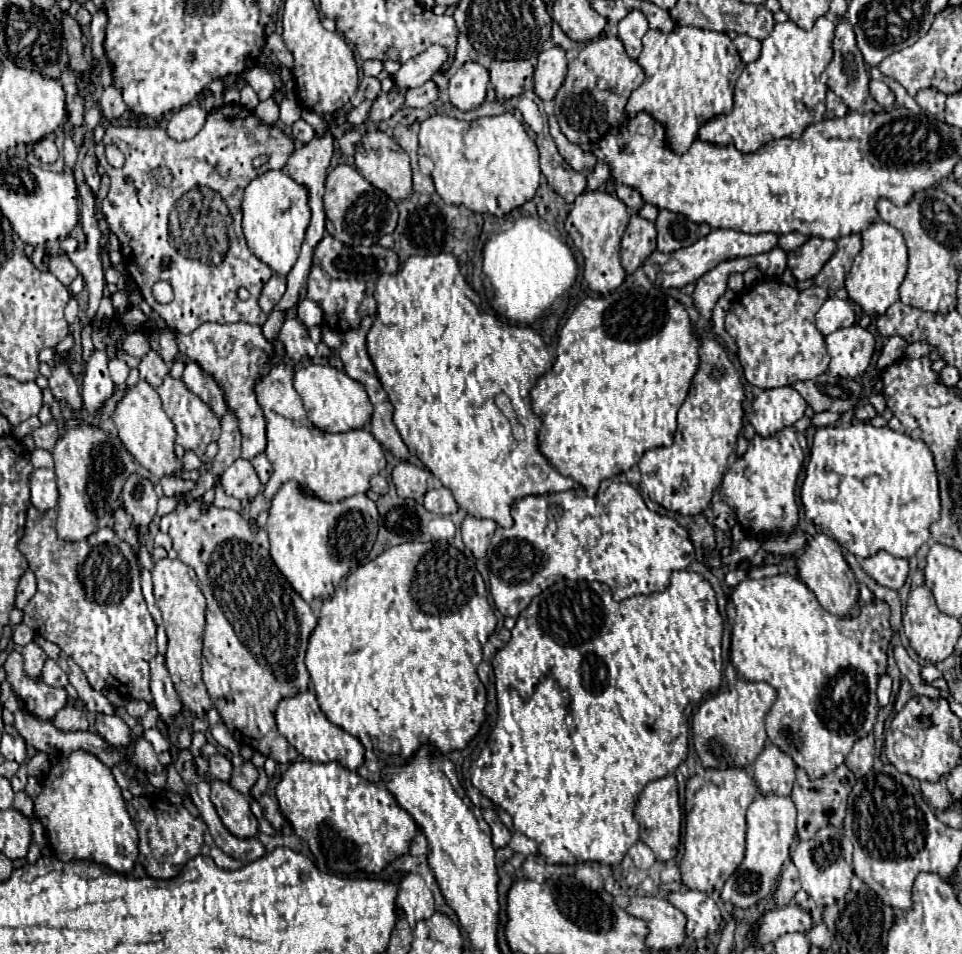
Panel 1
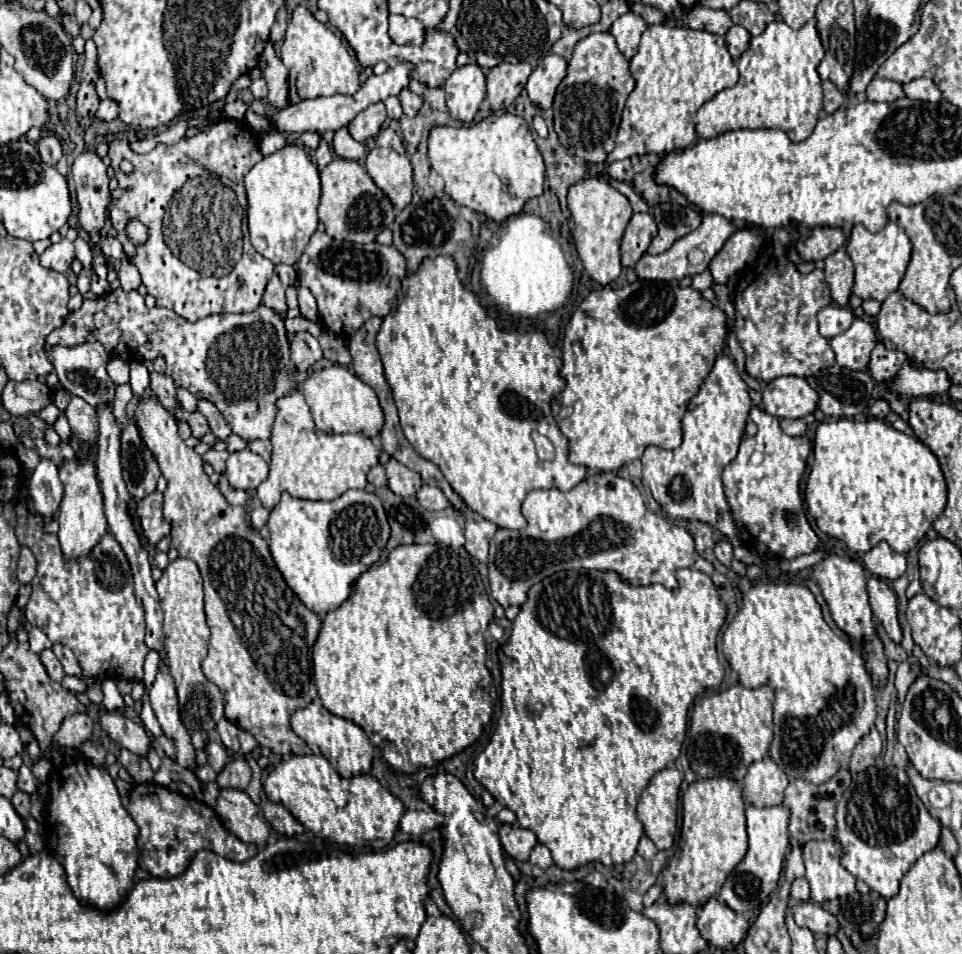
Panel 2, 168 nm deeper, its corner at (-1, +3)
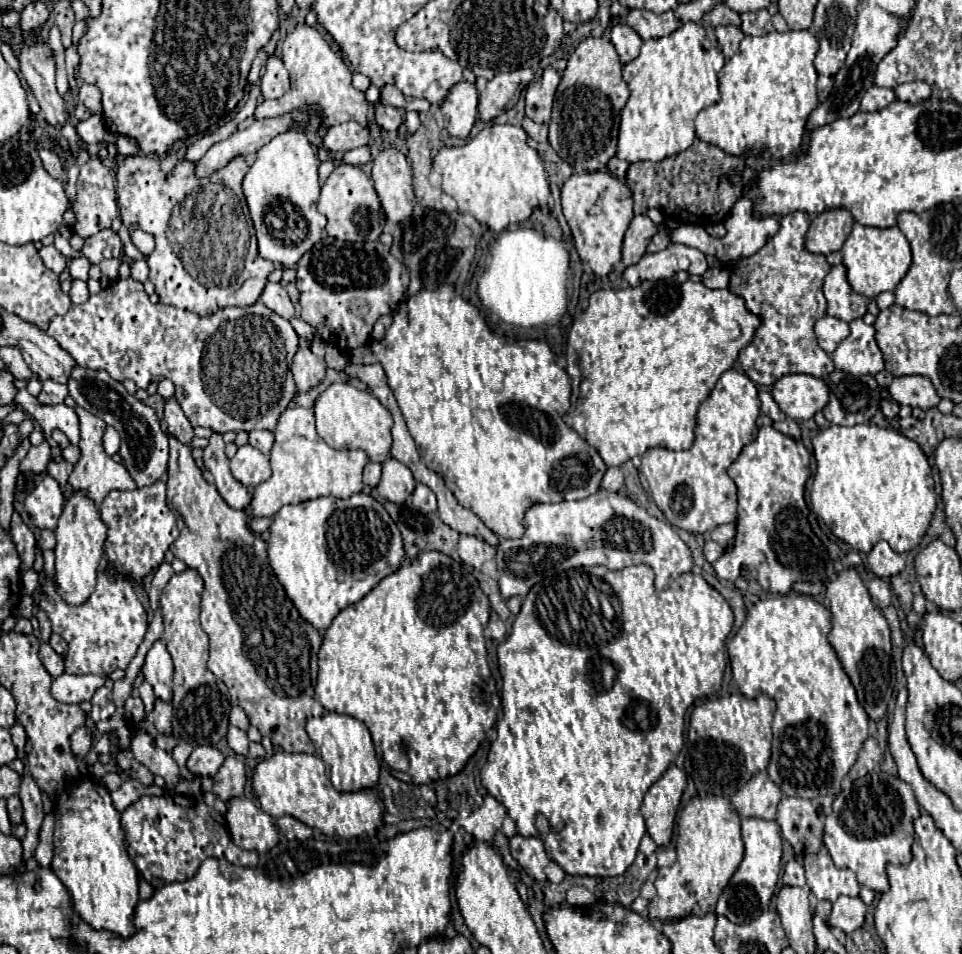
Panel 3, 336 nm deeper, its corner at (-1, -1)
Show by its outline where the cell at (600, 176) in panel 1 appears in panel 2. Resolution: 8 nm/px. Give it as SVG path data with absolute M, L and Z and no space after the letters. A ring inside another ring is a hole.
M650 25L640 39L636 55L630 59L630 75L636 81L636 89L628 95L622 123L616 137L616 147L608 155L606 163L628 159L634 155L648 153L670 153L674 149L686 149L696 141L696 131L692 117L694 113L722 89L734 87L738 81L738 69L728 55L724 39L708 31L696 31L688 27L670 27L670 25Z

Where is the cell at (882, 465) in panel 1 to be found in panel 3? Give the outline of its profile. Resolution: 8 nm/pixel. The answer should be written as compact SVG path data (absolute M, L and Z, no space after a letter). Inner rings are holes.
M870 422L854 427L831 424L812 439L812 445L818 465L810 489L812 511L822 517L822 521L838 539L862 553L868 553L880 539L884 539L894 551L906 553L924 537L936 511L938 495L932 467L928 465L928 459L916 441L904 437L898 430Z

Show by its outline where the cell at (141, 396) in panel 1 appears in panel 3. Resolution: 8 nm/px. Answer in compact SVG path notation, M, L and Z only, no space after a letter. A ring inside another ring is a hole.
M168 433L168 441L170 441L170 465L168 465L168 483L166 483L166 491L168 491L168 507L172 509L172 512L177 517L177 527L179 529L178 541L172 543L170 551L182 559L188 567L196 569L200 573L200 577L204 579L204 591L202 591L202 603L200 603L200 623L202 623L202 629L208 633L210 637L210 659L208 659L208 669L224 681L224 685L228 687L228 693L230 693L230 701L232 705L238 705L246 711L248 719L250 719L250 725L256 727L260 731L262 737L270 737L272 739L272 745L276 749L282 749L284 753L314 753L314 745L310 741L310 737L306 735L304 731L304 723L306 719L312 715L312 703L314 703L314 687L312 687L312 681L310 681L310 649L318 649L320 643L322 643L322 635L318 629L314 629L308 621L304 623L302 617L298 615L294 603L288 599L286 591L282 589L280 581L276 579L270 563L268 563L268 557L264 551L260 551L260 559L256 557L256 551L254 551L254 543L256 543L256 535L250 531L248 527L248 517L244 511L236 511L232 507L228 507L228 503L220 497L220 493L216 491L214 485L210 485L204 477L202 477L202 471L198 469L194 457L192 457L192 447L190 445L184 445L180 443L174 435Z

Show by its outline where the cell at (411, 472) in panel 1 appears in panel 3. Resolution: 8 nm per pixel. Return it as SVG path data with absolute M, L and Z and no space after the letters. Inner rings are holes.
M388 459L382 465L382 479L378 483L378 493L394 503L404 503L416 487L416 481L406 465L396 459Z

